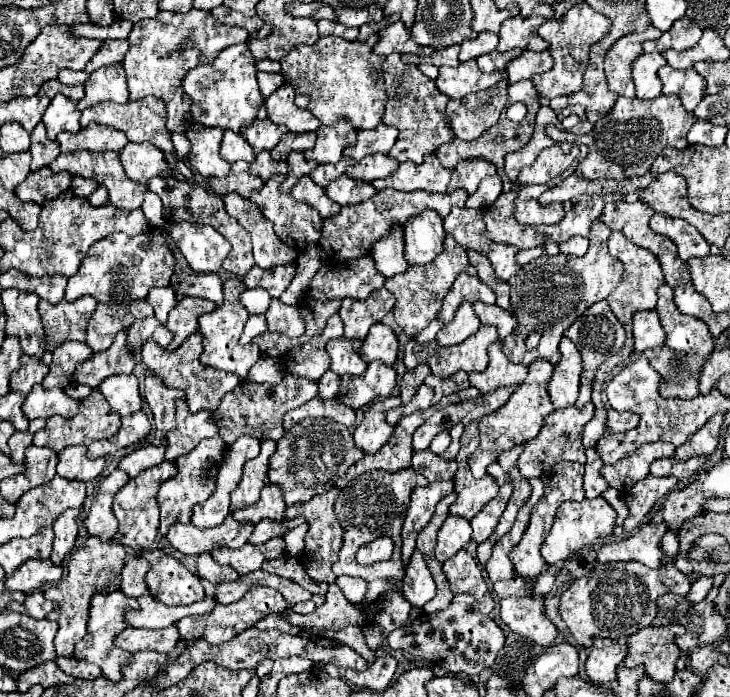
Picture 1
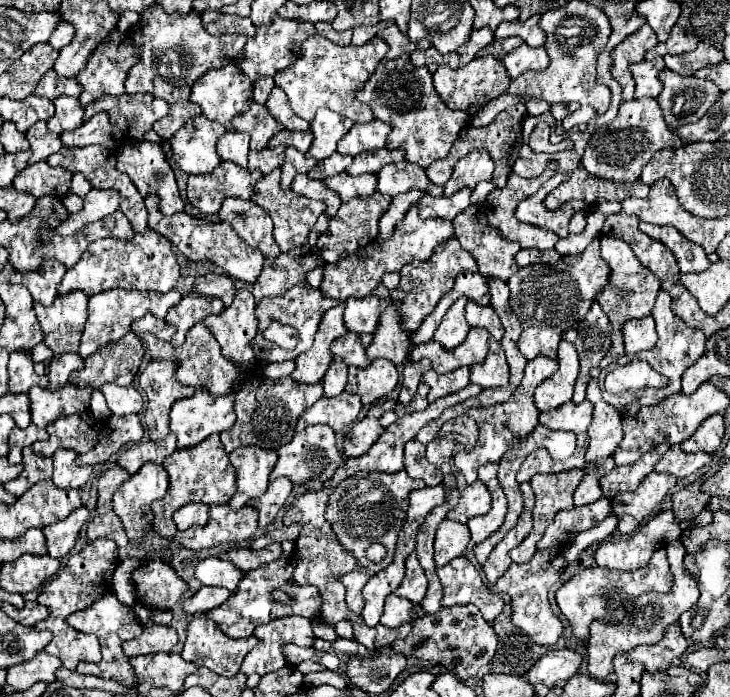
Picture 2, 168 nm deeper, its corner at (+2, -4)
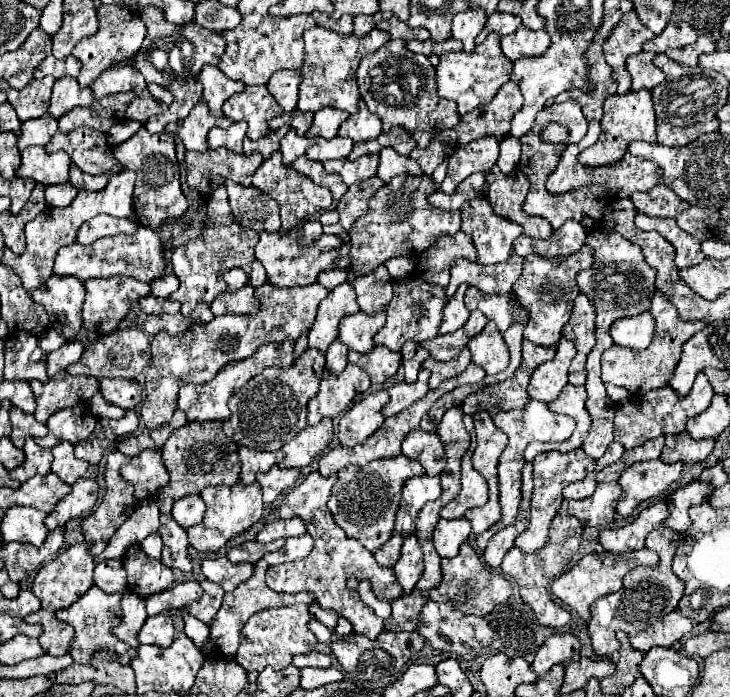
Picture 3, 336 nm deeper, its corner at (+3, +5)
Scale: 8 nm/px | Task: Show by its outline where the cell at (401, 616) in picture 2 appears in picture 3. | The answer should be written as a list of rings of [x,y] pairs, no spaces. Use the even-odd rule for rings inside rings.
[[[319,471],[309,473],[301,485],[297,485],[293,491],[289,491],[281,501],[281,517],[301,517],[307,525],[307,533],[315,539],[315,547],[309,553],[309,557],[293,563],[281,563],[267,571],[267,585],[277,593],[301,593],[311,591],[317,597],[317,603],[325,609],[335,609],[341,617],[349,619],[353,625],[353,631],[359,635],[365,635],[369,639],[377,639],[377,635],[383,631],[383,619],[373,613],[373,609],[365,607],[357,591],[351,591],[347,587],[347,579],[355,577],[357,581],[369,581],[373,593],[383,601],[395,601],[403,595],[403,589],[399,587],[393,569],[377,565],[373,553],[369,553],[357,539],[349,539],[345,531],[333,521],[327,501],[331,497],[331,487],[335,485],[337,475],[323,477]]]

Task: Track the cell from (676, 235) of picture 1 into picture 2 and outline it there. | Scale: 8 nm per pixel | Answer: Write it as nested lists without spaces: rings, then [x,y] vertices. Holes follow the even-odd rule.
[[[640,222],[640,230],[644,234],[648,234],[650,238],[660,240],[662,244],[666,244],[674,252],[682,274],[686,274],[686,272],[702,272],[702,270],[706,270],[710,266],[710,260],[708,260],[706,252],[702,250],[702,246],[698,246],[698,244],[690,242],[688,238],[684,238],[676,228]]]

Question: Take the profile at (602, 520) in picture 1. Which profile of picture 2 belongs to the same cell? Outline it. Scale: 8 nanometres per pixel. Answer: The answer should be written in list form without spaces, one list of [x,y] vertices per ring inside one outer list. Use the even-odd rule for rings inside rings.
[[[600,498],[586,506],[574,506],[572,510],[560,510],[554,522],[546,528],[542,540],[538,542],[538,550],[548,550],[570,542],[578,532],[600,524],[610,512],[612,502],[608,498]]]

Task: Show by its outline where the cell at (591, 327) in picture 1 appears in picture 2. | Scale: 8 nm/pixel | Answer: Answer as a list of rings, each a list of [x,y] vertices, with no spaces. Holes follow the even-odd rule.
[[[594,302],[586,318],[576,328],[564,332],[562,338],[572,342],[580,356],[580,374],[578,374],[574,398],[572,398],[572,402],[580,404],[586,398],[590,368],[596,368],[610,350],[610,320],[606,318],[598,302]]]

